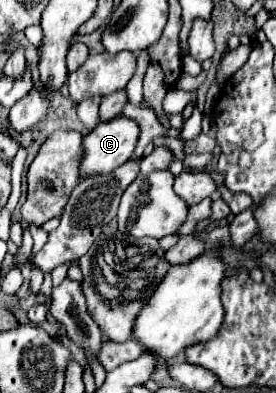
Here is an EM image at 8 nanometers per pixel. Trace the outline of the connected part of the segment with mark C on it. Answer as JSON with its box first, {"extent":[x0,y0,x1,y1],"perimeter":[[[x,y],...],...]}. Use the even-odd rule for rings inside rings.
{"extent":[81,115,139,177],"perimeter":[[[117,115],[111,121],[99,123],[85,139],[85,157],[81,165],[81,177],[93,173],[109,173],[117,165],[125,163],[137,145],[139,123],[125,115]]]}

